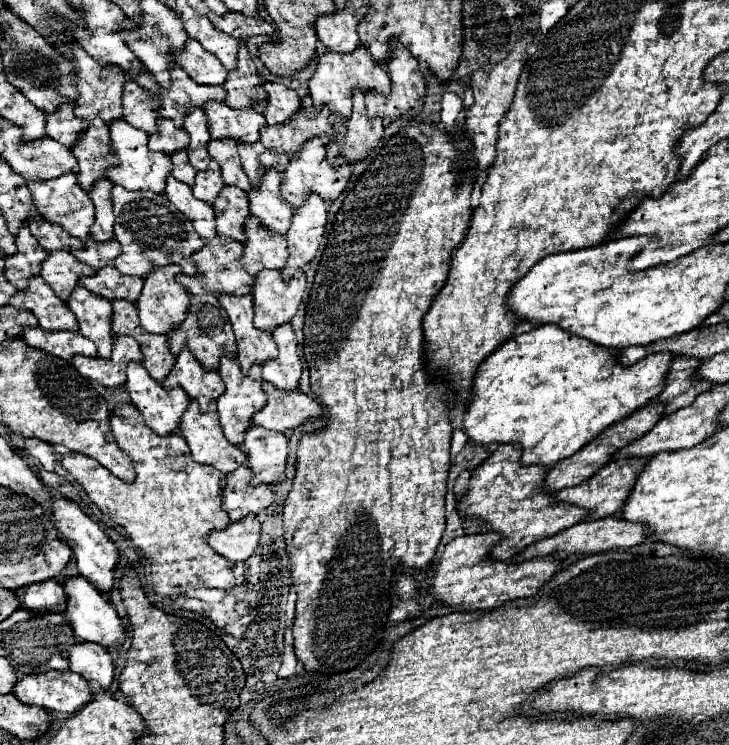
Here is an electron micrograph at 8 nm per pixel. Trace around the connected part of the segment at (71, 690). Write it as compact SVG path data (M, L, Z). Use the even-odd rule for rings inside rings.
M46 671L46 673L28 673L28 675L20 675L20 679L16 681L12 693L28 705L38 705L50 711L62 711L66 715L72 715L74 709L80 709L82 705L86 705L90 701L90 685L88 681L84 681L84 677L80 677L78 673L72 671Z

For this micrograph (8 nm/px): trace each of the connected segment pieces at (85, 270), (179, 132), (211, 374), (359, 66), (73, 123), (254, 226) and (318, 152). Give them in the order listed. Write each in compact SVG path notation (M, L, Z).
M54 251L50 253L40 267L40 275L42 279L52 287L52 291L66 301L68 295L72 293L74 285L78 283L78 279L82 275L92 273L94 269L90 269L88 265L84 265L82 261L74 259L68 251Z
M168 119L156 121L156 131L150 135L148 149L162 151L162 153L170 155L176 149L186 149L186 147L188 147L188 133L184 129L178 129Z
M188 349L180 351L172 371L162 385L180 385L196 401L214 401L214 397L220 397L220 393L224 393L224 383L218 371L204 369L204 365Z
M358 45L352 53L334 53L334 51L326 51L324 55L316 57L316 71L308 81L308 89L310 89L310 97L314 101L314 107L322 107L328 105L330 111L334 115L340 115L342 119L348 117L348 113L352 111L352 89L374 89L380 93L388 93L390 89L390 81L388 81L388 73L384 69L382 63L378 63L364 45Z
M62 103L56 113L46 113L46 135L52 135L64 145L72 145L88 123L72 113L72 103Z
M254 217L246 219L244 223L246 229L246 241L244 241L244 269L250 275L256 275L258 269L282 269L286 265L288 249L286 241L278 233L270 233L256 221Z
M310 137L304 141L302 149L290 157L288 167L282 171L282 183L280 183L280 193L282 197L292 205L300 205L308 193L318 193L324 199L336 199L344 189L350 179L350 165L342 157L338 157L334 163L326 161L326 147L320 141L320 137Z

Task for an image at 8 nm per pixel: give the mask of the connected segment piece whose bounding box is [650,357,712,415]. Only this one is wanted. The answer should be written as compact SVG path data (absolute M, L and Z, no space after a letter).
M676 357L670 363L670 371L666 375L662 393L650 401L650 403L662 403L664 405L662 415L668 415L668 413L680 409L682 405L690 405L698 393L712 388L708 381L696 381L696 377L692 377L692 369L696 369L698 363L700 361L680 359L680 357Z

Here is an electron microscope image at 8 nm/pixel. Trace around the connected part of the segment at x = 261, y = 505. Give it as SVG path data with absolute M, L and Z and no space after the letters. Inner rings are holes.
M238 467L226 475L226 487L222 493L222 505L230 521L240 521L248 513L258 513L274 503L274 495L268 485L250 485L252 471Z

